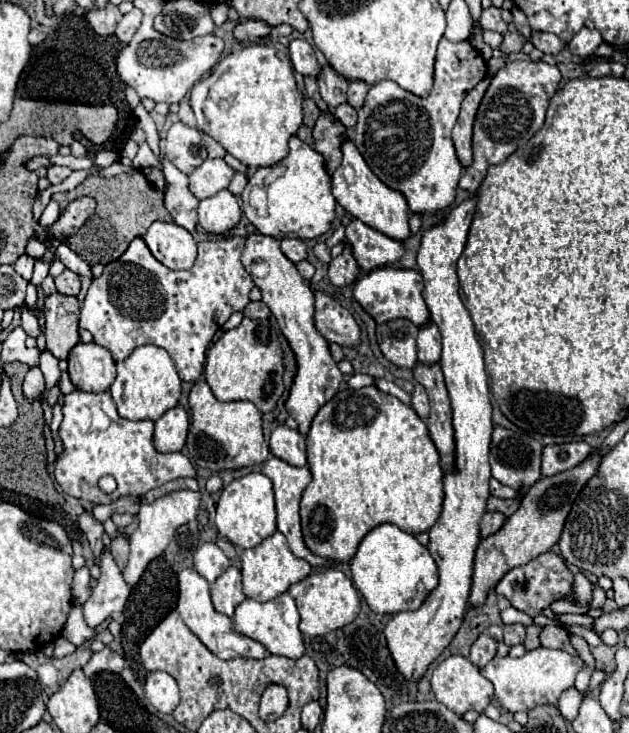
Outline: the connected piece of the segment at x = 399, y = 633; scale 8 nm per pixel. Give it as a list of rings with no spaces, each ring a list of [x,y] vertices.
[[[476,198],[462,202],[452,208],[446,216],[444,224],[430,228],[422,236],[422,244],[418,250],[418,268],[424,276],[424,300],[430,310],[432,322],[440,328],[442,334],[442,372],[446,378],[446,388],[452,400],[454,412],[454,430],[456,430],[456,470],[454,474],[444,474],[444,504],[442,514],[436,524],[430,528],[428,550],[438,566],[440,584],[436,590],[428,594],[424,604],[414,612],[398,612],[386,624],[384,636],[388,642],[390,656],[396,664],[396,670],[410,678],[410,682],[420,682],[426,674],[428,666],[442,654],[442,650],[456,636],[464,612],[468,608],[470,582],[472,582],[472,566],[474,552],[480,544],[478,522],[484,514],[484,504],[488,494],[490,480],[490,440],[492,440],[492,404],[488,390],[488,376],[484,370],[482,346],[476,338],[474,324],[470,320],[470,312],[464,308],[460,300],[460,284],[456,276],[456,262],[466,246],[468,228],[474,216]]]

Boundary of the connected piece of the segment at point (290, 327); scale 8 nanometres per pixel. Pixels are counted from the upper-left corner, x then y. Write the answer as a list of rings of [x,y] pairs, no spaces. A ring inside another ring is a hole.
[[[258,232],[250,234],[246,238],[246,246],[242,252],[242,264],[250,272],[252,264],[258,260],[264,260],[270,266],[270,272],[264,278],[252,276],[254,284],[260,288],[262,302],[272,310],[282,334],[288,338],[296,358],[298,358],[298,374],[294,378],[290,396],[286,400],[286,410],[298,422],[298,430],[302,434],[306,434],[310,428],[310,422],[316,416],[316,412],[320,410],[320,406],[326,404],[338,392],[338,386],[342,382],[342,372],[338,370],[336,362],[332,360],[328,342],[314,328],[314,292],[308,286],[308,282],[298,274],[296,266],[284,256],[284,252],[280,250],[280,242],[272,236],[264,236]]]

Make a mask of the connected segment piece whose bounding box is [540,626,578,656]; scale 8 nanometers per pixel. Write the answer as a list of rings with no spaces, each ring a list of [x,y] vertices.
[[[544,626],[540,630],[540,642],[542,646],[546,648],[558,648],[558,650],[564,650],[572,656],[578,656],[578,652],[574,650],[574,646],[570,644],[570,636],[566,634],[564,628],[556,628],[556,626]]]

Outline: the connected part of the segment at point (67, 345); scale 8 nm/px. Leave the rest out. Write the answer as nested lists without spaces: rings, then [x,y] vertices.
[[[58,292],[46,296],[46,306],[44,306],[46,348],[58,360],[66,360],[68,352],[80,342],[78,316],[80,316],[80,306],[76,296],[64,296]]]

